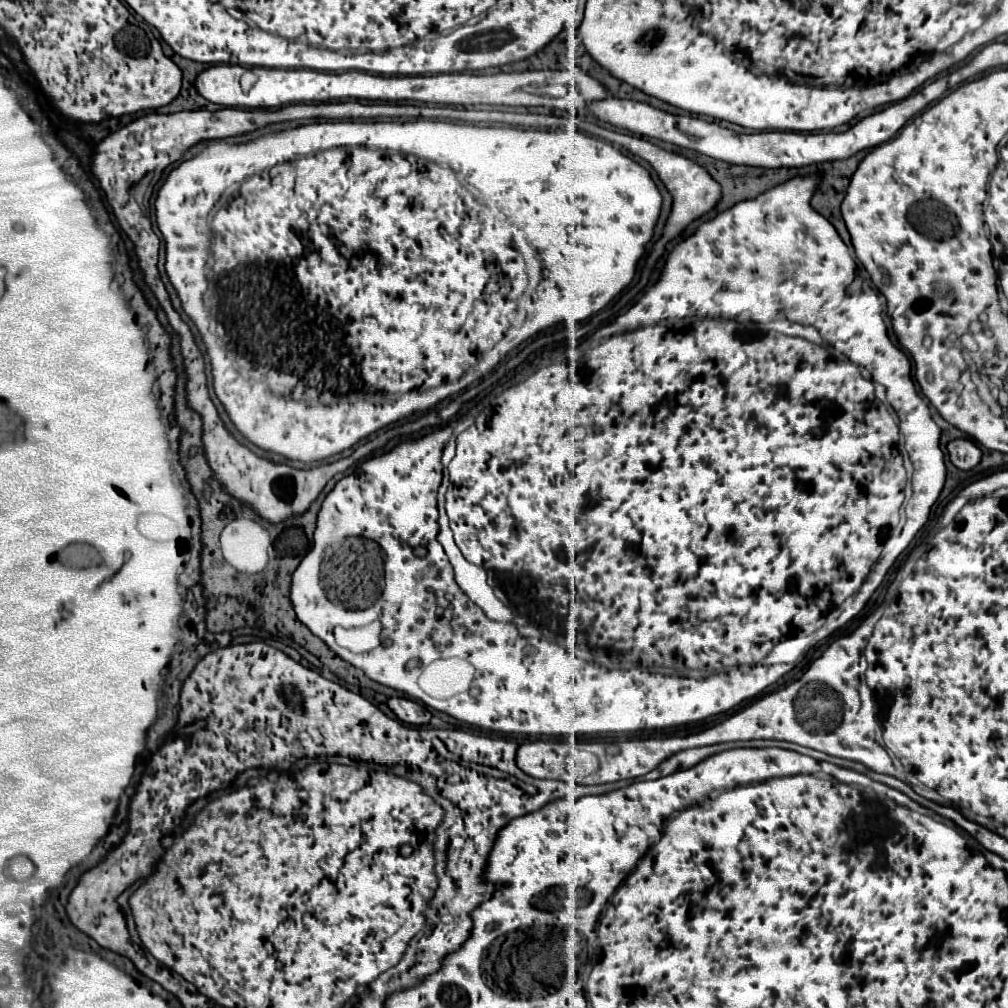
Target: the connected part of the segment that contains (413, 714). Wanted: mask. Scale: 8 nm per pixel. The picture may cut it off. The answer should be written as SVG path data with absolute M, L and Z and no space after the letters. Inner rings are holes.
M390 698L388 706L406 724L412 724L412 726L430 724L430 718L432 718L430 710L424 704L416 702L416 700L410 700L410 698Z

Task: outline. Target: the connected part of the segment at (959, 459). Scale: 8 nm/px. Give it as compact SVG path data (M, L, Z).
M968 438L952 440L948 444L948 452L950 452L952 464L956 468L960 468L960 470L972 470L974 466L980 464L980 458L982 458L980 448L972 440L968 440Z

